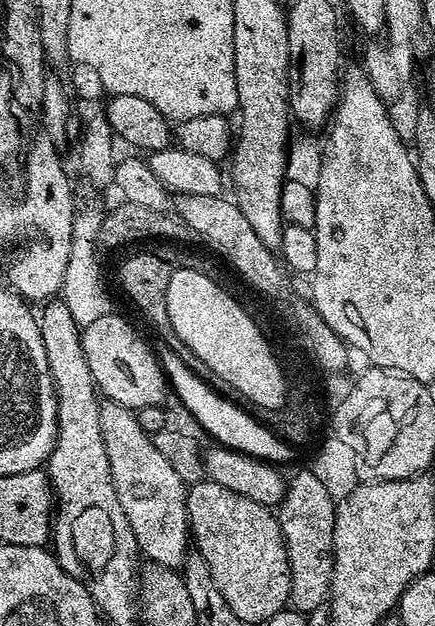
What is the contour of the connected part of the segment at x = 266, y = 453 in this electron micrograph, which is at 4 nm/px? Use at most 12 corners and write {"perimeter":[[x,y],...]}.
{"perimeter":[[173,349],[170,388],[226,449],[274,465],[294,446],[217,393]]}

